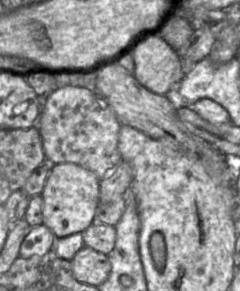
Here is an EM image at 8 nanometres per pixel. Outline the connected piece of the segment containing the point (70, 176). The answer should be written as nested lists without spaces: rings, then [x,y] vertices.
[[[74,163],[51,165],[49,176],[40,194],[43,198],[43,225],[47,226],[56,238],[83,233],[95,222],[100,181],[94,172]]]

